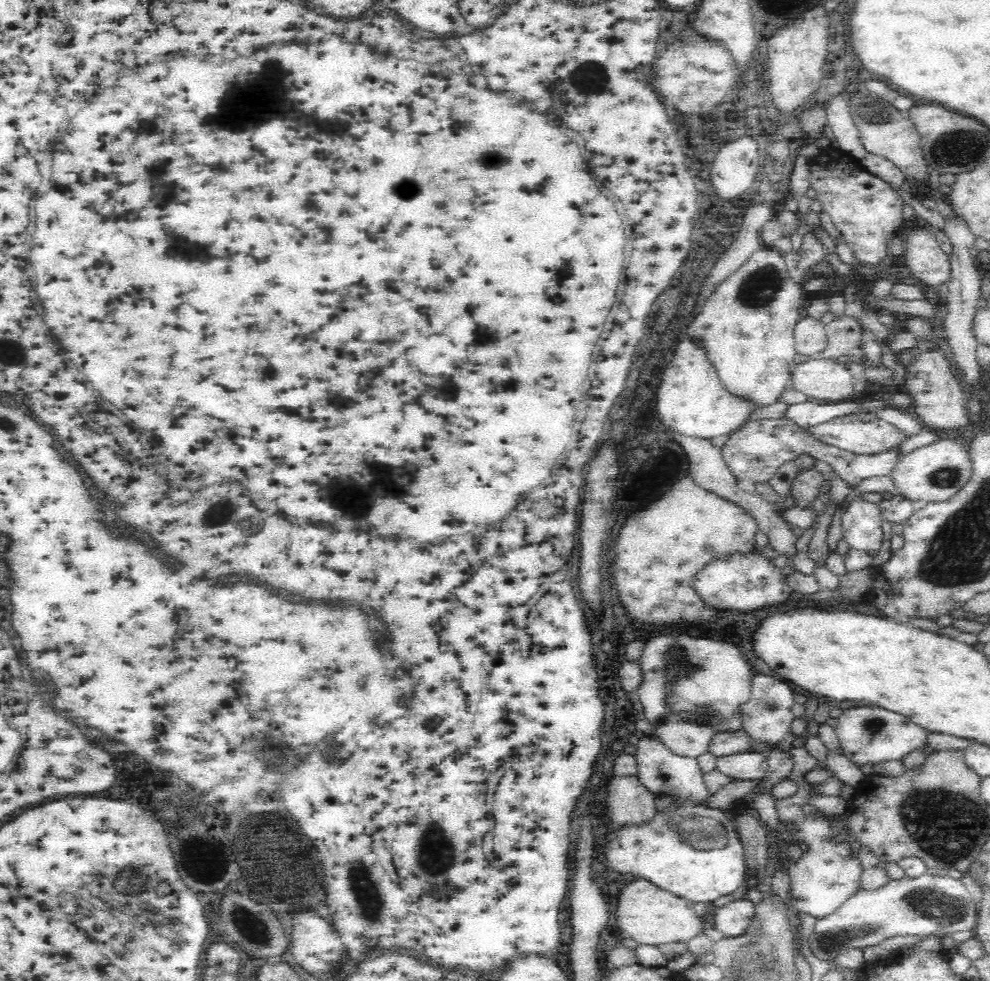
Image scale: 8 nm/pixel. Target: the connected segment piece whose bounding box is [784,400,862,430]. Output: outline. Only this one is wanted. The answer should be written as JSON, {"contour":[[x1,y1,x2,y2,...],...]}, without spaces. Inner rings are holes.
{"contour":[[853,400,850,402,840,402,838,404,814,404,814,402,804,402,802,404,788,405,786,417,799,428,807,430,812,426,824,424,836,417,841,417,851,413,861,411,862,402]]}

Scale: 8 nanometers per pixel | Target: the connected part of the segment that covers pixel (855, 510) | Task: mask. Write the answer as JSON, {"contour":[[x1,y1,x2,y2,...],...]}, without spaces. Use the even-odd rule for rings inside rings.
{"contour":[[862,495,852,498,842,514,844,540,851,548,877,554,883,537,880,504,864,500]]}

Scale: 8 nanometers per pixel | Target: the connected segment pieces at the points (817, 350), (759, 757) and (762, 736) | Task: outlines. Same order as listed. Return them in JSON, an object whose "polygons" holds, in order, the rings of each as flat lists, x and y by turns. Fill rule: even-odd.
{"polygons":[[[808,316,796,323,794,338,796,352,812,358,819,358,828,344,824,324,820,320]],[[746,750,740,754,716,757,716,768,734,779,764,780,769,764,764,754]],[[756,674,752,677,752,688,749,701,740,706,742,714,742,731,750,737,750,740,762,742,762,744,776,744,791,732,790,724,794,720,792,705,797,698,789,683,774,676]]]}

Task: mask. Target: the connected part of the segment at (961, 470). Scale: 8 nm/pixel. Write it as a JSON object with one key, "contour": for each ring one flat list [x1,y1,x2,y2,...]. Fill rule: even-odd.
{"contour":[[941,437,928,448,919,447,903,455,890,469,896,492,917,505,946,501,970,478,966,449,962,441]]}

